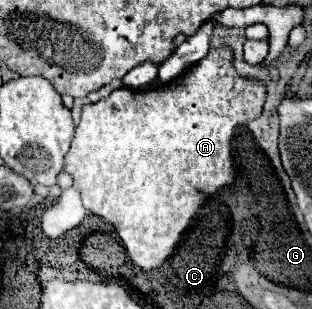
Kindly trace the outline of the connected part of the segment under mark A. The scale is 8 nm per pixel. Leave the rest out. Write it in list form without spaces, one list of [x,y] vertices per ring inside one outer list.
[[[223,46],[223,48],[211,48],[209,54],[203,60],[199,60],[199,62],[189,67],[188,70],[178,75],[173,79],[173,82],[148,91],[119,88],[109,98],[105,98],[105,100],[101,100],[97,104],[89,104],[89,106],[83,108],[81,122],[79,122],[79,126],[75,130],[75,138],[71,142],[71,148],[69,148],[67,156],[65,156],[65,170],[69,174],[73,174],[73,180],[75,180],[73,184],[81,192],[83,206],[91,214],[97,214],[103,220],[107,220],[109,224],[113,224],[113,228],[117,230],[117,234],[119,234],[119,238],[121,238],[121,242],[123,242],[131,262],[137,264],[141,270],[157,270],[161,264],[165,264],[177,252],[177,248],[179,248],[179,244],[181,244],[184,236],[198,219],[201,206],[205,206],[207,200],[213,194],[217,194],[219,190],[223,190],[227,186],[233,186],[237,170],[235,170],[233,156],[231,156],[231,138],[235,136],[235,128],[237,126],[245,126],[247,122],[255,120],[261,114],[263,102],[265,102],[265,94],[267,94],[267,88],[265,88],[265,84],[261,80],[245,78],[245,76],[241,76],[235,70],[235,66],[233,66],[233,50]]]

